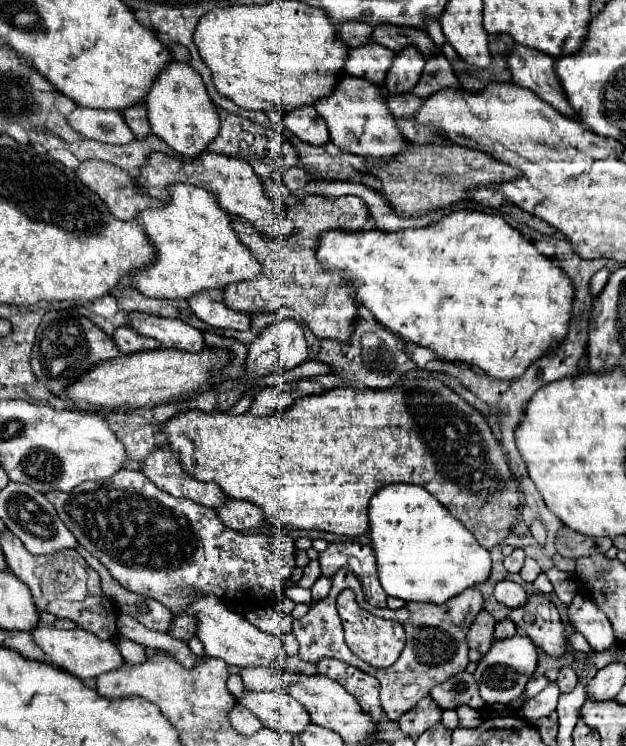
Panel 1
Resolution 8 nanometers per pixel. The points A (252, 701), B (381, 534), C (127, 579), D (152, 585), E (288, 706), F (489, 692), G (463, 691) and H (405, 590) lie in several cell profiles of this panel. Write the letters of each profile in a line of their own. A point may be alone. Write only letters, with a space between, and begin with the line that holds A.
A E
B H
C D
F
G

